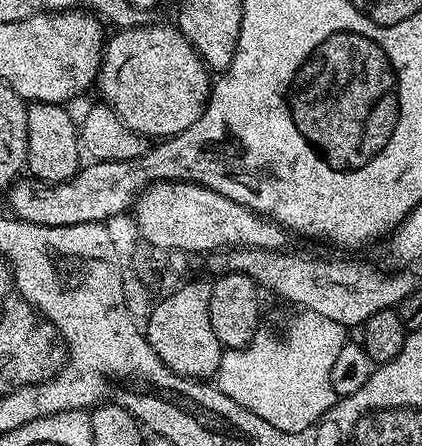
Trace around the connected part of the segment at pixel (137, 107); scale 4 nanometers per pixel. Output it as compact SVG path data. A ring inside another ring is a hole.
M174 24L139 25L135 29L119 29L106 38L103 46L103 65L99 68L97 89L103 92L102 100L115 110L115 114L134 133L148 139L175 137L181 131L193 127L207 106L211 97L212 74L197 55L195 48Z

